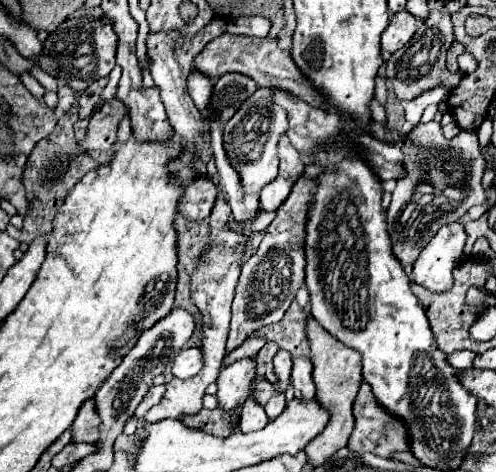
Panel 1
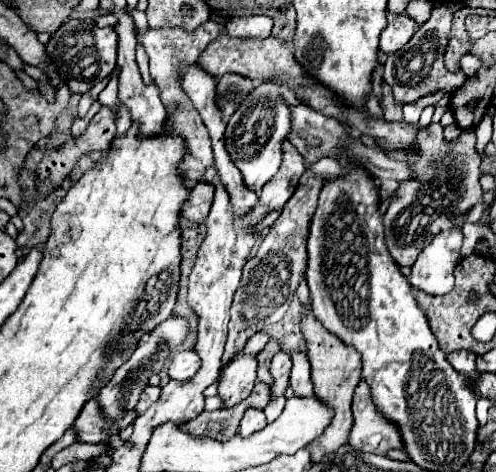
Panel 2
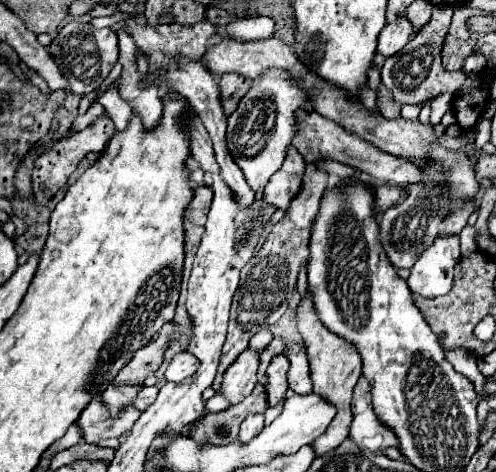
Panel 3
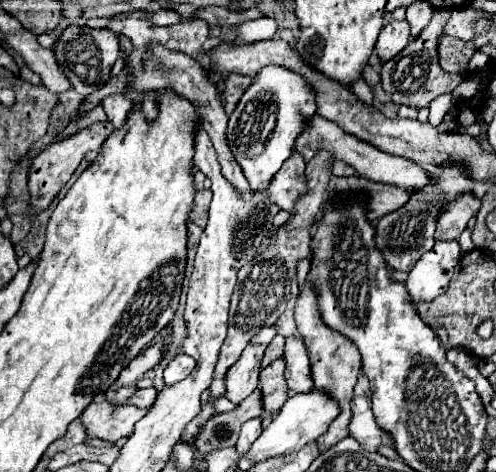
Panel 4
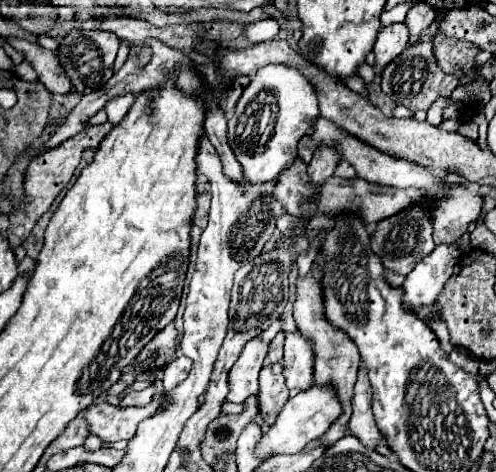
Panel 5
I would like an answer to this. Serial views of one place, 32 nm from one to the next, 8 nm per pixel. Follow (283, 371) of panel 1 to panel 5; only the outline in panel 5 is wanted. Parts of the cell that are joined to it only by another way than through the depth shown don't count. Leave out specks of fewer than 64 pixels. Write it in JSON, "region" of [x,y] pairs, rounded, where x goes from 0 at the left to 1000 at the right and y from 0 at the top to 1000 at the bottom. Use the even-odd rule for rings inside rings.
{"region":[[[544,771],[524,784],[524,831],[520,831],[520,869],[540,903],[556,894],[560,873],[581,847],[581,822],[573,814],[569,775]]]}

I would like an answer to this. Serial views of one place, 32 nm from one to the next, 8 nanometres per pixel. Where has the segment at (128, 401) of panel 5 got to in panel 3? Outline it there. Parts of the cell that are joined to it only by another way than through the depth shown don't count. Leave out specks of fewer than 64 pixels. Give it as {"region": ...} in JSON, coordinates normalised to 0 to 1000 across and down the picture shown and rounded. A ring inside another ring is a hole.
{"region":[[[286,822],[278,835],[274,835],[274,847],[266,852],[274,864],[282,864],[286,873],[315,847],[315,839],[319,839],[319,822]]]}

